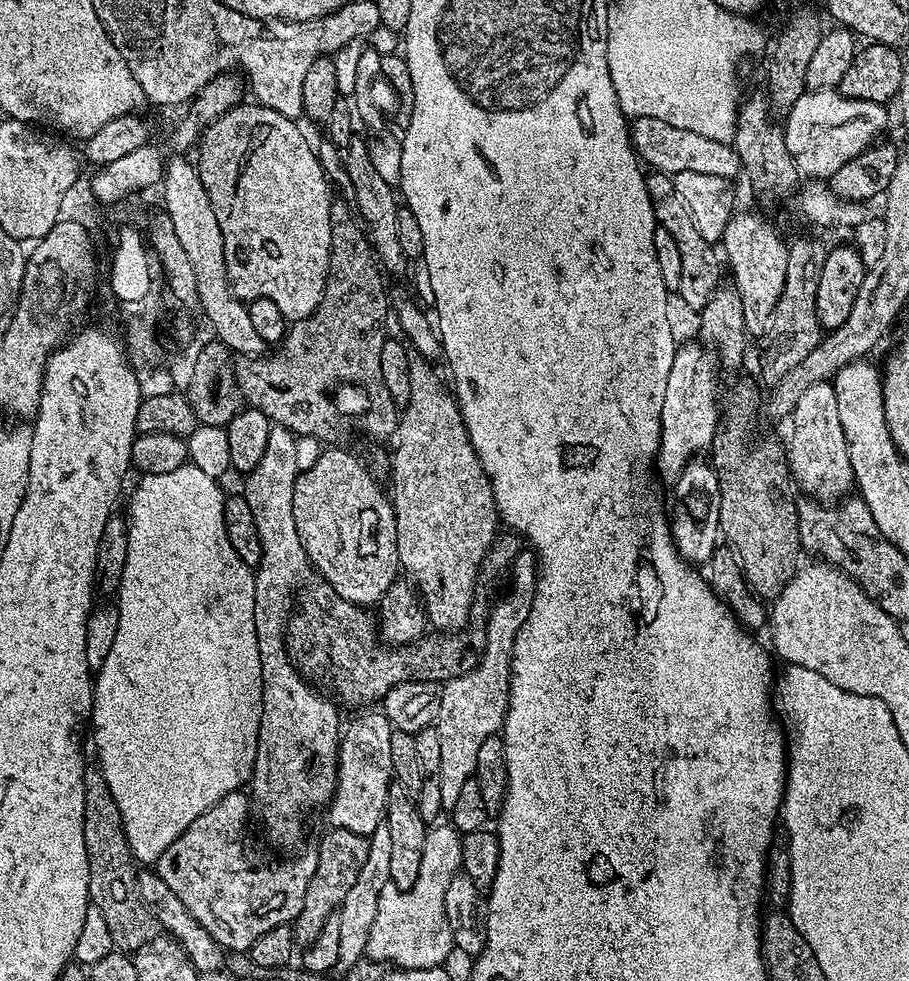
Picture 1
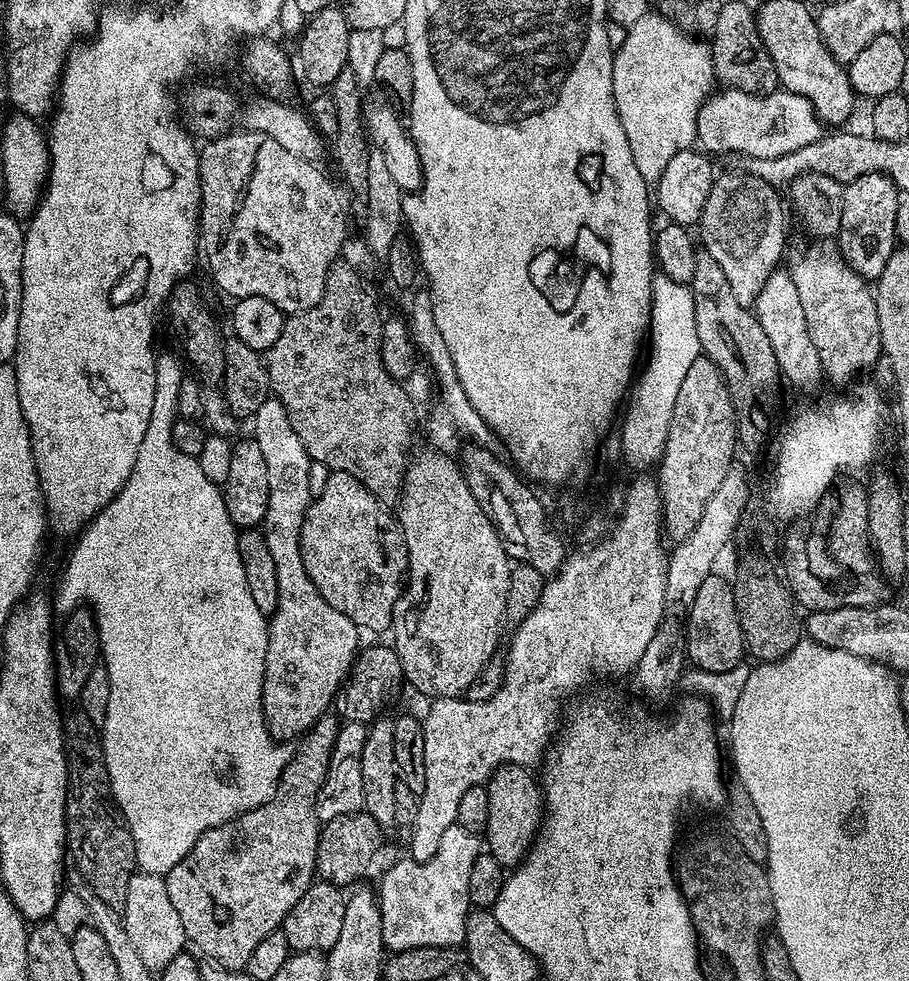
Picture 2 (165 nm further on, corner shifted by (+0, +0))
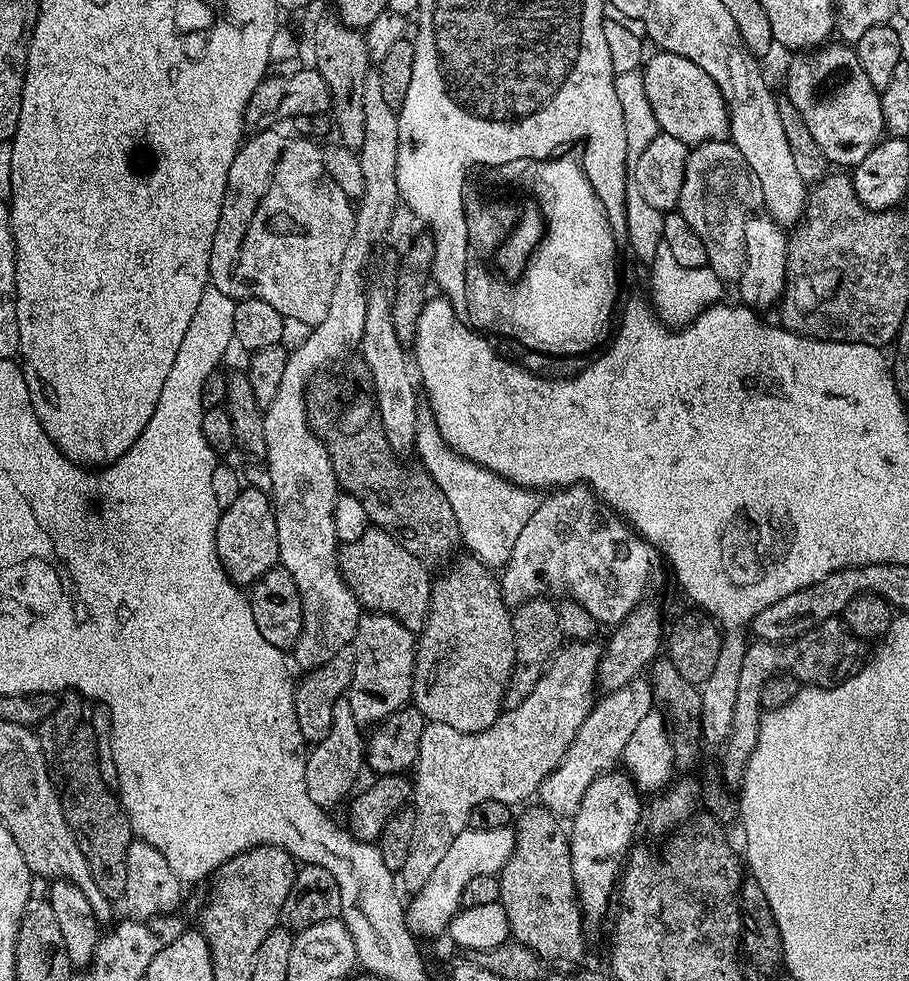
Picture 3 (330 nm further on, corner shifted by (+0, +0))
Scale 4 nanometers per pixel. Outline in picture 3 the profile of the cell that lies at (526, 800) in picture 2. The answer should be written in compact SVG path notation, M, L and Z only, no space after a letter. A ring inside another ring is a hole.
M543 806L519 813L514 824L516 849L498 874L500 898L506 910L513 941L528 946L544 961L565 960L572 964L584 956L586 921L576 898L576 883L570 858L570 836L561 817Z

